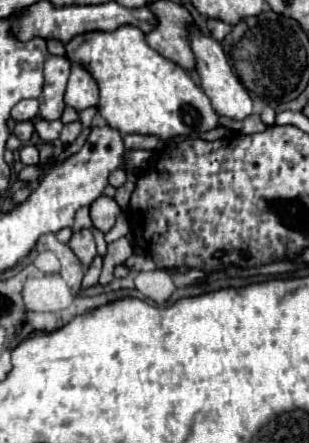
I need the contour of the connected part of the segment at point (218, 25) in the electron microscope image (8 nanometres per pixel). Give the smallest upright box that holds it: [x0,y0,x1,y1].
[207,20,231,42]

